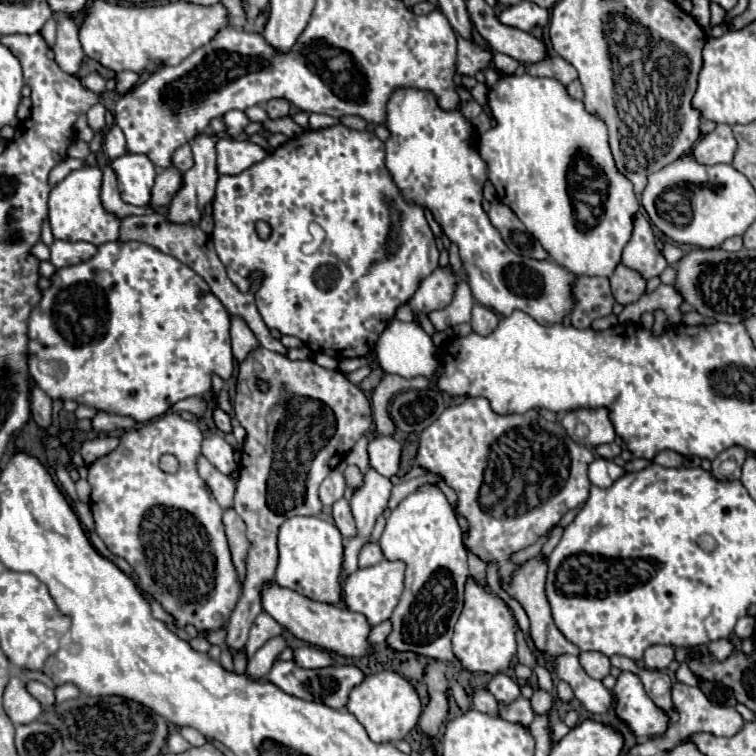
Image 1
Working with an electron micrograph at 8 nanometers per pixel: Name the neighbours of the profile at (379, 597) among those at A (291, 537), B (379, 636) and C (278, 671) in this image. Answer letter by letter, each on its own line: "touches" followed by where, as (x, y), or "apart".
A: touches (342, 589)
B: touches (381, 622)
C: apart

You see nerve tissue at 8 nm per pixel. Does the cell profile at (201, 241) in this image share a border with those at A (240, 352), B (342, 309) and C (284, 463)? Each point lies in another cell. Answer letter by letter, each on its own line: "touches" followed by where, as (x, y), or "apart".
A: touches (249, 328)
B: touches (225, 267)
C: touches (272, 351)

